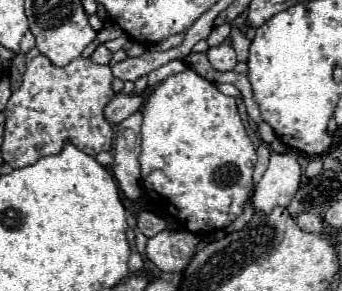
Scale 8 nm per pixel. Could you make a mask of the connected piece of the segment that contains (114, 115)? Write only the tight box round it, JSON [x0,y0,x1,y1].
[105,93,143,125]

